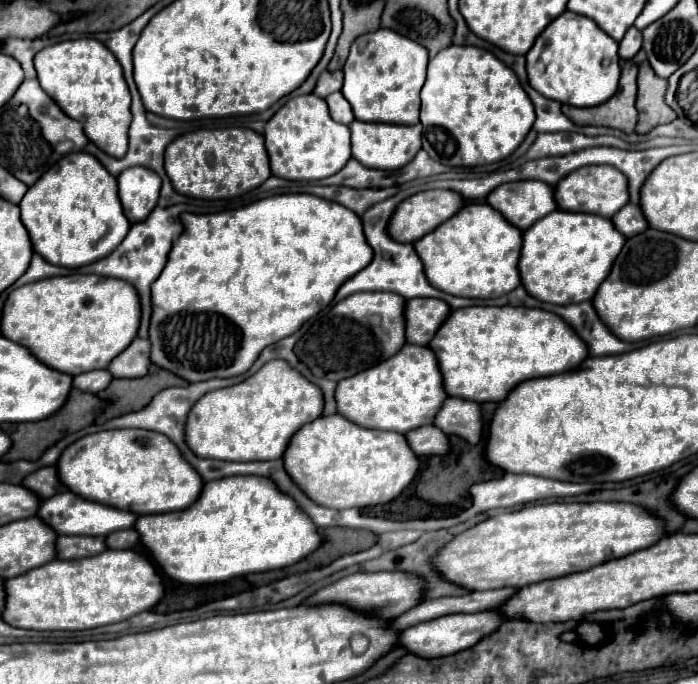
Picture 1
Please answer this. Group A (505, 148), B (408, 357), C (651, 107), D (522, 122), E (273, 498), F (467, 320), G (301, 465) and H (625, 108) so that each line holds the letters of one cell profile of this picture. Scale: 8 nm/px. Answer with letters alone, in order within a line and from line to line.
A D
B
C
E
F
G
H

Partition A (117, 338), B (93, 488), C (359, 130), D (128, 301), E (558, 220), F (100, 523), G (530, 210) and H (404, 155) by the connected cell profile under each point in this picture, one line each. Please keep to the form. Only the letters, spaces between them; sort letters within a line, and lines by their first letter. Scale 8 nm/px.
A D
B
C H
E
F
G

